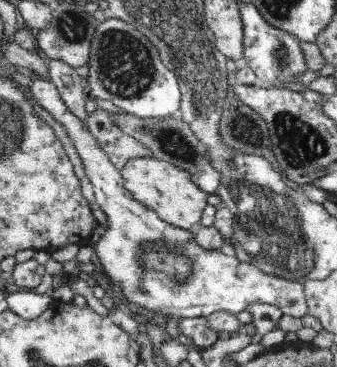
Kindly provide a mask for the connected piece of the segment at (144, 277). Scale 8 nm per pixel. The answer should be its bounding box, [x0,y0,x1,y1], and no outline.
[32,76,310,319]

